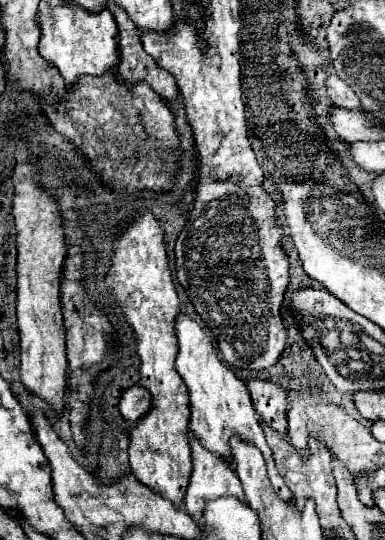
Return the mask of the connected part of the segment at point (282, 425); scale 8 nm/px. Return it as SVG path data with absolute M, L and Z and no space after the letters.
M248 379L248 391L252 395L254 409L258 411L262 421L268 421L274 429L286 435L286 389L270 379Z

